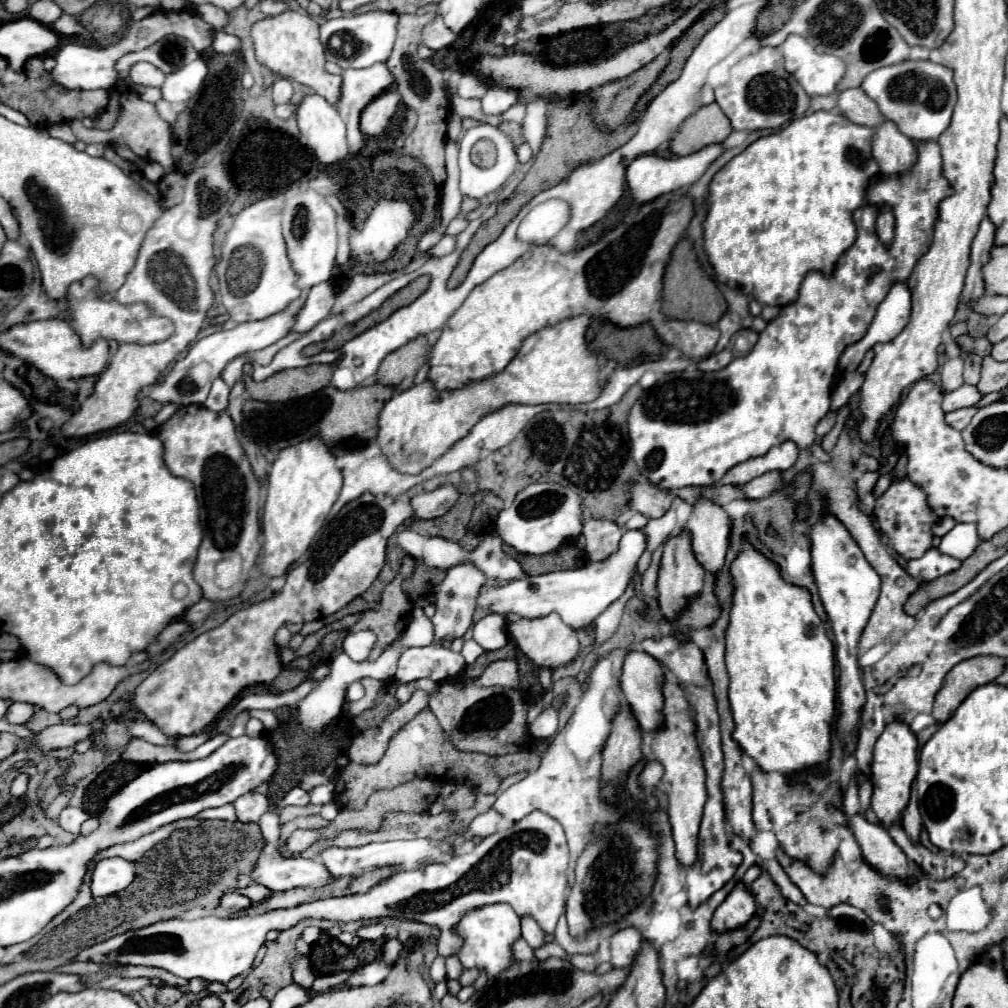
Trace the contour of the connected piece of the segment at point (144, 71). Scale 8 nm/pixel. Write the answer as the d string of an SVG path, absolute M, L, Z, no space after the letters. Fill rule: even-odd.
M149 62L133 64L129 78L133 84L141 84L141 86L161 86L165 82L165 74Z

